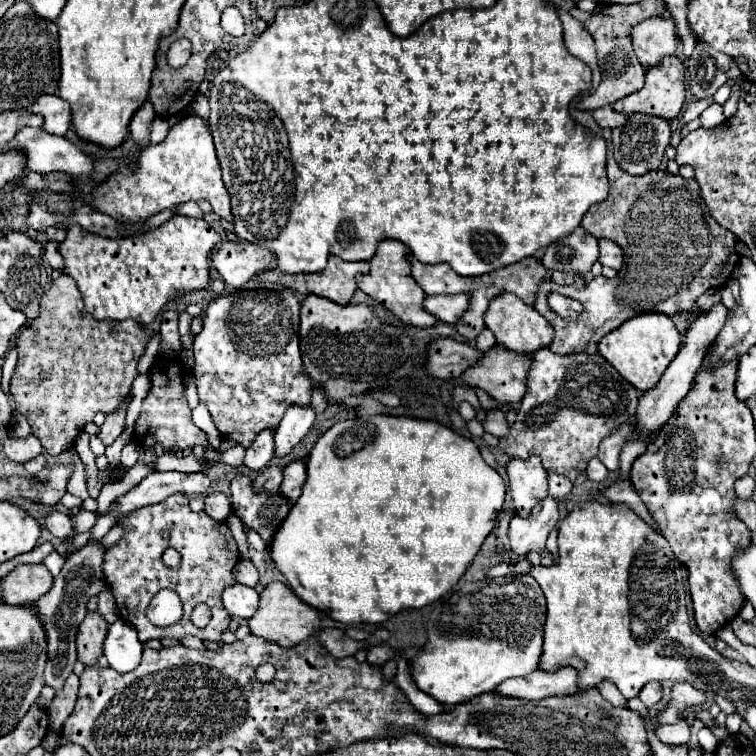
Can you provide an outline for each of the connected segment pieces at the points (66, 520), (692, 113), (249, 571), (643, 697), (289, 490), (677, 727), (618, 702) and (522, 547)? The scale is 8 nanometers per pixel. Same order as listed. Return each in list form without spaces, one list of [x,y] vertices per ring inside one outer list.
[[[51,512],[51,514],[47,514],[45,516],[45,520],[43,520],[43,524],[45,524],[45,528],[53,534],[53,536],[57,536],[59,540],[65,540],[67,536],[71,538],[73,536],[73,526],[71,526],[71,519],[76,516],[75,514],[63,514],[59,512]]]
[[[695,100],[695,102],[691,102],[691,104],[687,104],[687,108],[685,108],[685,112],[683,112],[683,124],[687,124],[689,120],[693,120],[693,118],[697,118],[705,108],[709,106],[709,102],[707,100]]]
[[[247,558],[239,560],[239,564],[235,566],[235,580],[239,584],[245,584],[245,586],[251,586],[251,588],[257,584],[259,574],[257,574],[257,568],[253,566],[251,560],[247,560]]]
[[[659,682],[645,684],[645,688],[639,692],[639,700],[641,700],[647,708],[653,708],[661,698],[663,698],[663,692],[661,692],[661,684],[659,684]]]
[[[295,458],[285,466],[281,492],[291,500],[291,504],[297,502],[297,498],[301,496],[305,480],[307,480],[307,458]]]
[[[677,722],[673,726],[657,726],[655,734],[663,744],[671,746],[687,746],[691,738],[691,730],[685,722]]]
[[[603,680],[597,688],[599,688],[599,692],[603,694],[603,698],[609,700],[611,704],[615,704],[615,706],[627,706],[627,700],[621,696],[621,692],[617,690],[617,686],[615,686],[613,682]]]
[[[551,496],[541,500],[533,508],[529,518],[513,516],[511,522],[509,522],[511,550],[517,556],[525,556],[531,550],[543,554],[547,536],[557,526],[557,522],[559,522],[559,508],[557,508],[557,502]]]

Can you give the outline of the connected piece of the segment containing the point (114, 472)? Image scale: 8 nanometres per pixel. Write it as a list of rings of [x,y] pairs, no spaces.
[[[117,464],[117,466],[107,466],[105,470],[99,470],[99,480],[101,484],[109,484],[109,482],[119,482],[125,474],[129,472],[127,466]]]

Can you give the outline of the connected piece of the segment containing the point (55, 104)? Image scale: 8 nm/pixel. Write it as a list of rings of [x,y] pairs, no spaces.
[[[43,94],[37,98],[37,102],[31,106],[31,112],[33,114],[41,114],[45,118],[45,124],[43,128],[51,134],[57,134],[57,136],[65,136],[67,130],[71,128],[71,108],[69,104],[59,98],[59,96],[53,96],[53,94]]]

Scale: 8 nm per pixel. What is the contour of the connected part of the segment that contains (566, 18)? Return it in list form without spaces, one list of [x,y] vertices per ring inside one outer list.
[[[553,2],[551,6],[557,10],[561,22],[563,22],[563,40],[565,40],[565,46],[567,50],[581,58],[583,62],[589,64],[589,68],[593,70],[593,80],[591,84],[599,84],[601,80],[601,72],[599,72],[599,66],[597,66],[597,54],[595,54],[595,40],[591,38],[591,34],[587,32],[587,28],[577,20],[573,18],[567,10],[561,10],[557,8]]]

